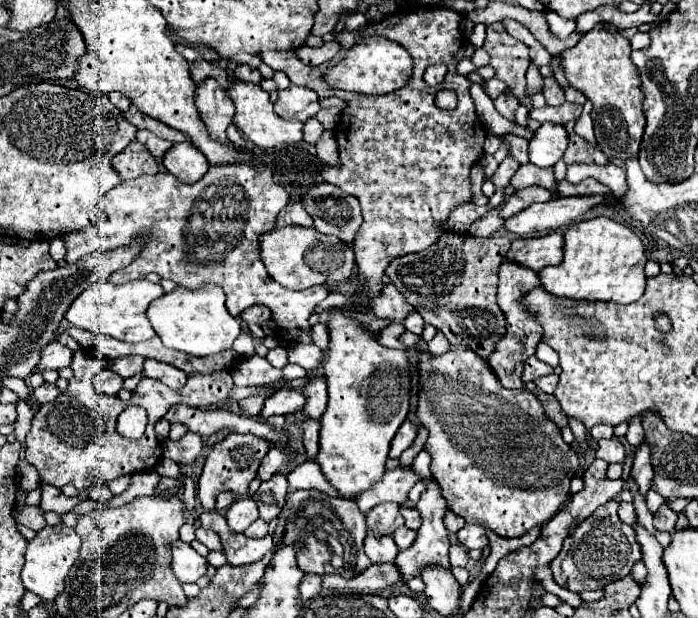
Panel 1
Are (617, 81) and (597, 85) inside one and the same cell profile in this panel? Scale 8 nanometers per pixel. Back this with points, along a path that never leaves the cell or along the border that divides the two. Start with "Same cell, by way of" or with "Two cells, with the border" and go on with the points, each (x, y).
Same cell, by way of (607, 84)

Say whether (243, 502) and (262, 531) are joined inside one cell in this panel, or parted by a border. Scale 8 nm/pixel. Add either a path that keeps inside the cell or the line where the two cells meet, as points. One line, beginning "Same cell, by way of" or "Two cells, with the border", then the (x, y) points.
Two cells, with the border (244, 534), (244, 531), (248, 529), (248, 527), (250, 527), (250, 525), (252, 525), (252, 523), (254, 523), (254, 521), (257, 521), (259, 518)

